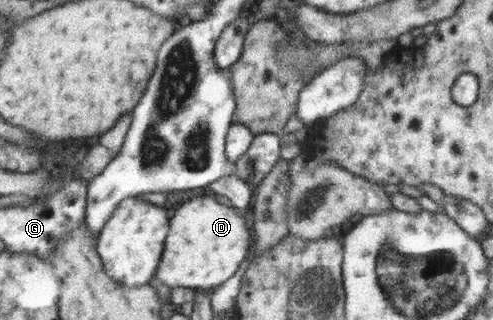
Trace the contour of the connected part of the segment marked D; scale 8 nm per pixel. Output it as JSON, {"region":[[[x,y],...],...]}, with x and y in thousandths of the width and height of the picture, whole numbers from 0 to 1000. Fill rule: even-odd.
{"region":[[[440,613],[394,619],[357,653],[314,863],[341,900],[436,906],[469,878],[501,813],[517,741],[513,716],[507,659],[467,647]]]}

